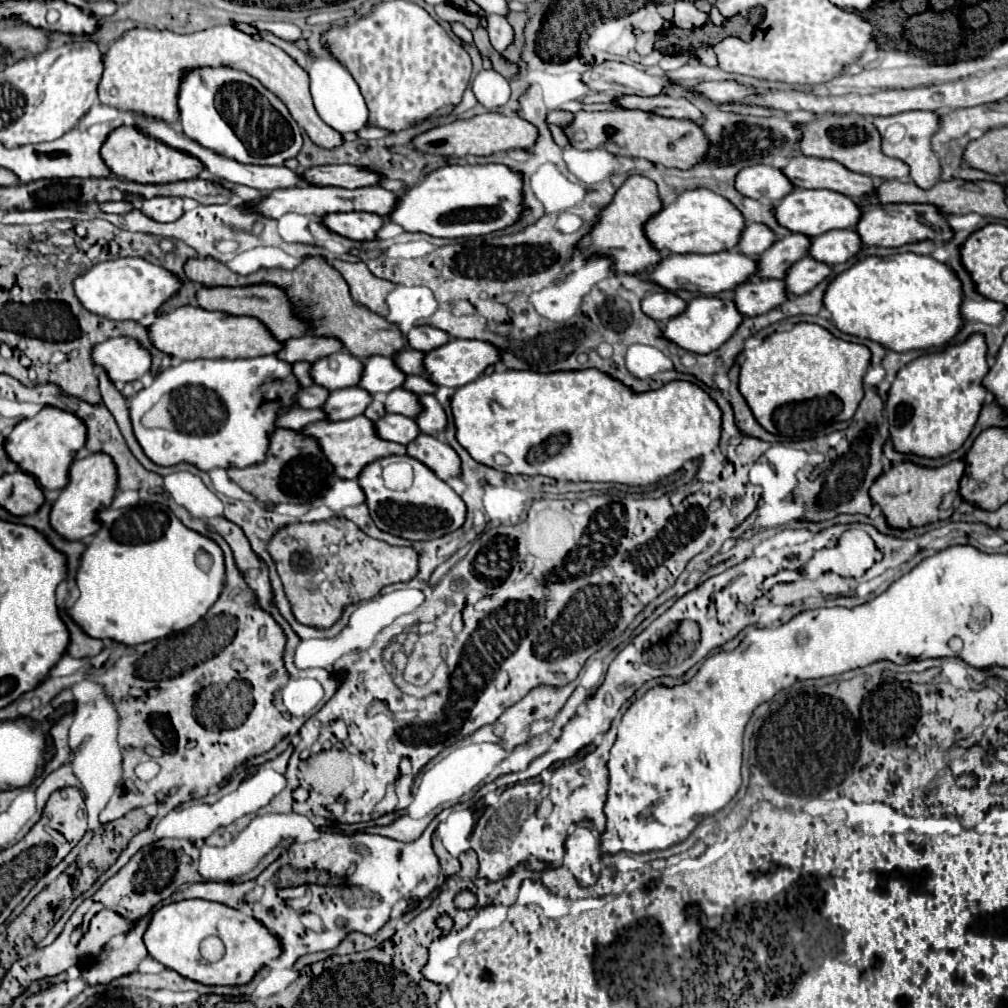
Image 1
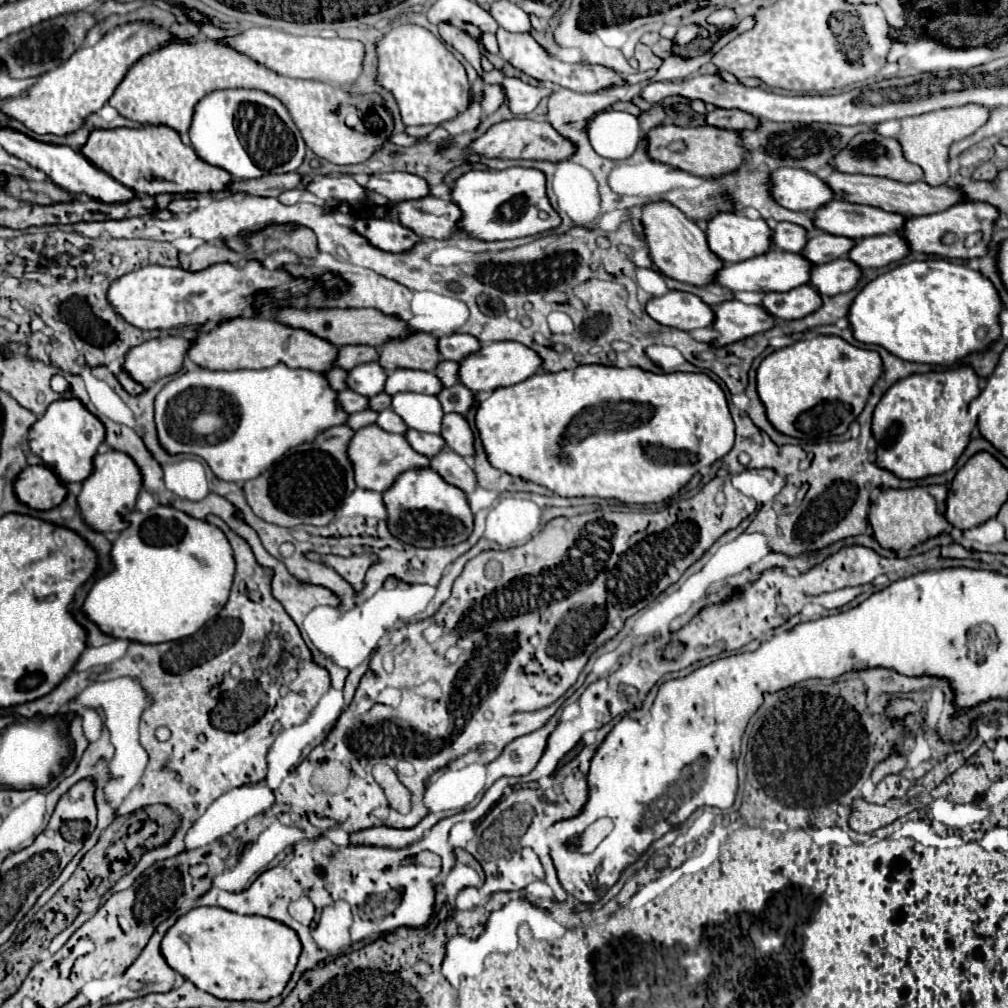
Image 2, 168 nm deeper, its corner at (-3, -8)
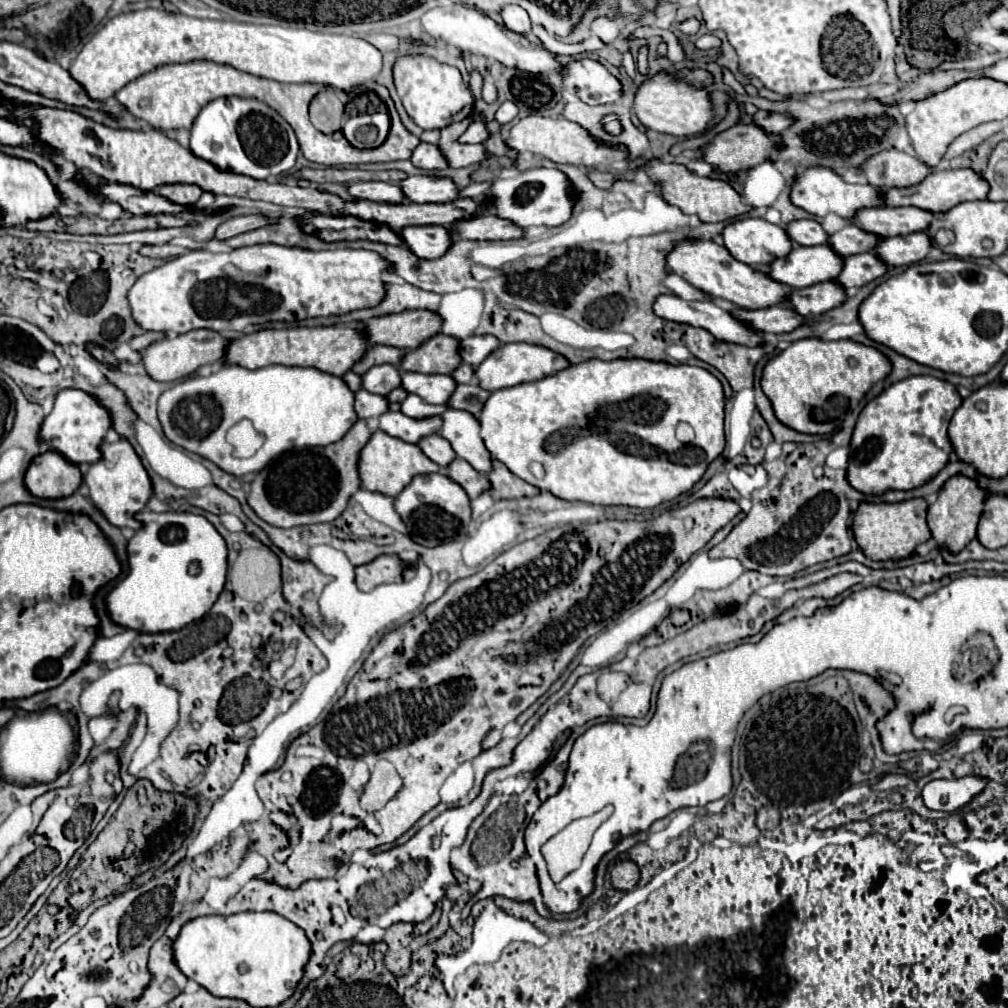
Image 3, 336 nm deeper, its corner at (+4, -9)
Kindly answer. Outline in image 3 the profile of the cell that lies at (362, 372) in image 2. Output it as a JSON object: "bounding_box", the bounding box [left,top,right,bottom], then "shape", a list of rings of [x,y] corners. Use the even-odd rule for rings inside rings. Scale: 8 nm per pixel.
{"bounding_box":[363,364,401,394],"shape":[[[381,364],[369,368],[363,376],[363,388],[371,394],[389,394],[393,388],[399,388],[401,384],[401,370],[391,366],[391,364]]]}

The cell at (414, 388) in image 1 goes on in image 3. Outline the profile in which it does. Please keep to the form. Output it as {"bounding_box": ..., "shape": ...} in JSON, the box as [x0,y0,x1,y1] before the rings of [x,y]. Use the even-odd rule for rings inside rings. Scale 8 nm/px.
{"bounding_box":[447,384,489,416],"shape":[[[459,384],[455,388],[455,392],[451,394],[451,398],[447,400],[447,406],[465,410],[465,412],[471,412],[477,416],[487,398],[489,398],[489,392],[479,388],[477,384]]]}

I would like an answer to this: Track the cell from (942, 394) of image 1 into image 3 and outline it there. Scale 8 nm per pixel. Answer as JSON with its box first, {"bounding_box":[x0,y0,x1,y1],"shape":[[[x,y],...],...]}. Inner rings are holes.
{"bounding_box":[847,376,963,494],"shape":[[[911,376],[909,380],[899,380],[873,398],[859,414],[853,438],[851,438],[851,458],[847,476],[849,482],[863,494],[881,494],[885,490],[911,490],[929,482],[943,466],[949,462],[953,444],[947,436],[947,426],[953,412],[961,406],[963,398],[957,388],[935,376]]]}

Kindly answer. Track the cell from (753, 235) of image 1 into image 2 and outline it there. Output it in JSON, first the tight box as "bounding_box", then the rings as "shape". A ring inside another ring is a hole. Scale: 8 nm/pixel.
{"bounding_box":[772,221,808,253],"shape":[[[782,221],[782,223],[778,223],[778,227],[772,233],[772,241],[774,241],[774,247],[778,247],[778,249],[798,253],[804,249],[804,243],[808,243],[808,235],[806,235],[804,227]]]}

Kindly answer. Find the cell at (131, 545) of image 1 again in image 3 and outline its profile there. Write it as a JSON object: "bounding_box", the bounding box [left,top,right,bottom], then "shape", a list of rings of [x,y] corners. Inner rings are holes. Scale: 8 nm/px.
{"bounding_box":[105,510,227,634],"shape":[[[141,510],[135,518],[143,524],[135,536],[127,542],[127,560],[129,560],[129,574],[117,582],[111,592],[105,596],[105,606],[109,616],[115,624],[123,628],[137,630],[141,634],[163,634],[163,632],[177,632],[187,624],[205,616],[211,606],[215,604],[217,596],[223,592],[225,576],[227,576],[227,548],[223,536],[215,530],[215,526],[199,514],[191,512],[151,512]],[[197,562],[199,572],[189,574],[189,564]]]}

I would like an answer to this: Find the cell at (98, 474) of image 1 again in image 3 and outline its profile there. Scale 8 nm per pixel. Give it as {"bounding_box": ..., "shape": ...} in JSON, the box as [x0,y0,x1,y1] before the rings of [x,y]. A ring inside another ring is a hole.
{"bounding_box":[83,440,151,528],"shape":[[[119,440],[113,444],[103,442],[101,444],[101,458],[97,464],[91,464],[89,472],[83,476],[85,486],[89,488],[91,502],[99,508],[99,512],[117,528],[141,528],[137,520],[133,518],[141,508],[145,508],[149,496],[151,496],[151,480],[135,454],[133,446],[127,440]]]}

